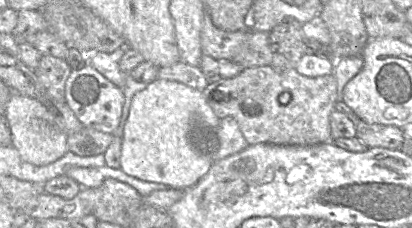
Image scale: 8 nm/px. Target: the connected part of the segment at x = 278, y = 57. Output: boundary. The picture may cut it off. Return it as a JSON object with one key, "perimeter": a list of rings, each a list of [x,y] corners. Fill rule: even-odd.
{"perimeter":[[[285,18],[269,33],[271,65],[280,73],[295,70],[305,54],[305,39],[302,25],[294,18]]]}

